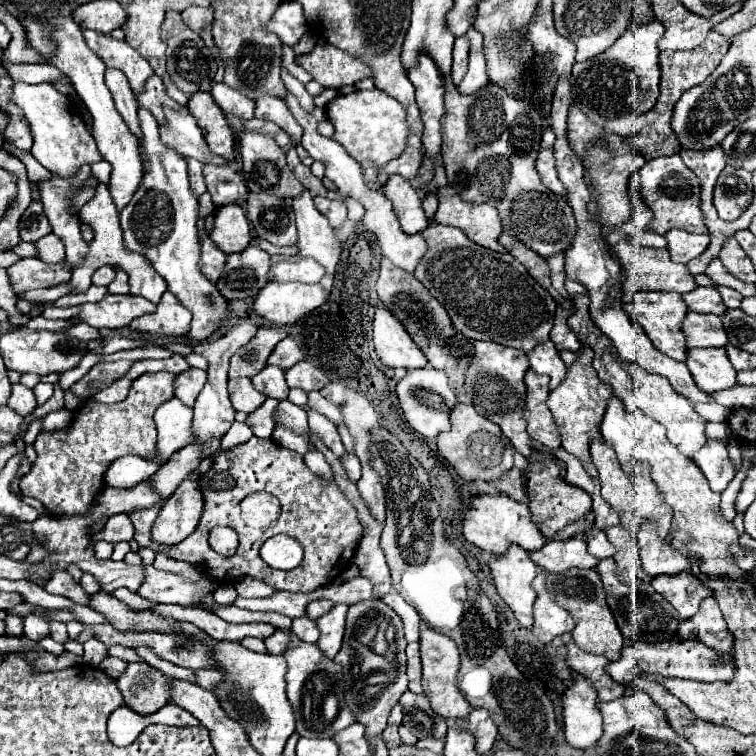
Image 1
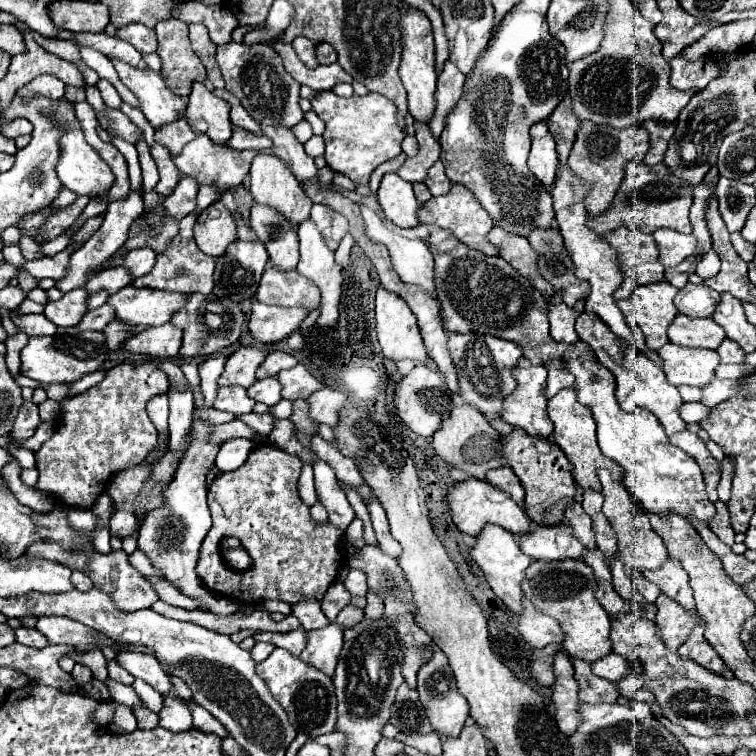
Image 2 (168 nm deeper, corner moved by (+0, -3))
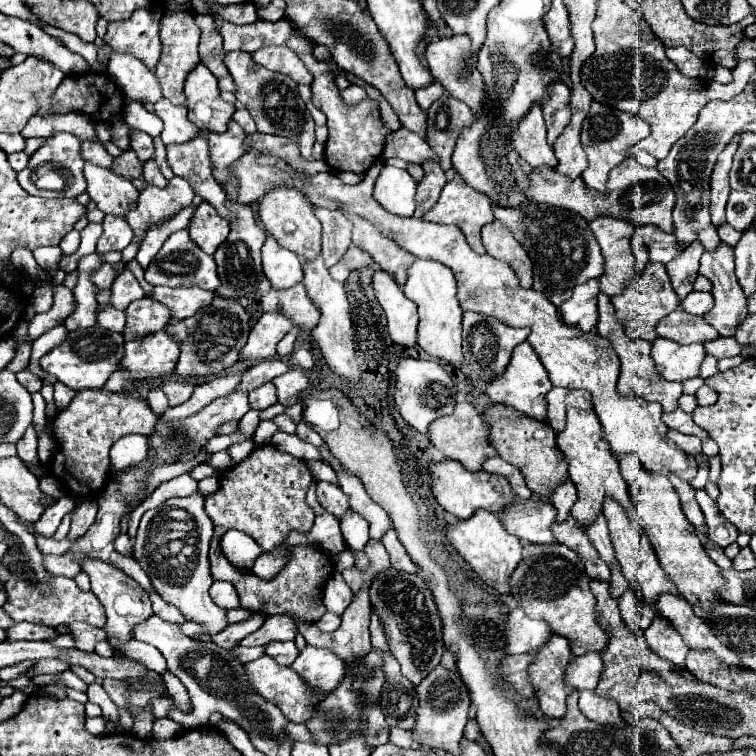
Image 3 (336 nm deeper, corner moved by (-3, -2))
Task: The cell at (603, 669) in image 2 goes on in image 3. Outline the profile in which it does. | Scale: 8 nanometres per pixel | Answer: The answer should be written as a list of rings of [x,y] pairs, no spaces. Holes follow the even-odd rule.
[[[597,652],[577,656],[569,662],[565,670],[565,684],[575,690],[593,690],[599,682],[603,670],[603,662]]]

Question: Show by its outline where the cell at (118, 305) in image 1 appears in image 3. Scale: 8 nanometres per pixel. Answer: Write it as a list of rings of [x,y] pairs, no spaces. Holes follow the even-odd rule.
[[[155,286],[151,298],[163,302],[165,306],[171,308],[171,314],[175,320],[185,320],[197,314],[199,308],[211,306],[213,298],[219,298],[217,292],[201,290],[197,286],[187,286],[187,288],[167,288],[167,286]]]

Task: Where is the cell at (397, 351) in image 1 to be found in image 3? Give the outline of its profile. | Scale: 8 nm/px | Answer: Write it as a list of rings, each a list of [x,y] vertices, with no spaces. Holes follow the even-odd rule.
[[[377,270],[373,274],[373,290],[387,314],[389,322],[387,328],[393,342],[411,348],[417,342],[417,320],[419,320],[415,302],[403,294],[401,286],[385,270]]]

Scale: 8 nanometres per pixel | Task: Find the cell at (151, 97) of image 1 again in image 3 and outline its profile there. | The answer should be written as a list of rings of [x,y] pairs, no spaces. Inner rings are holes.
[[[201,132],[195,142],[185,142],[183,146],[167,146],[167,164],[175,176],[185,178],[193,192],[223,212],[225,190],[213,178],[209,162],[209,146],[205,134]]]

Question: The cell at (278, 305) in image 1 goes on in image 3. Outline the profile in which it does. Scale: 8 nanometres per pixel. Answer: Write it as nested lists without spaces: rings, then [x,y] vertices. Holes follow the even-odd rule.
[[[265,312],[249,332],[247,346],[239,352],[241,360],[269,360],[275,356],[279,340],[291,330],[291,322],[283,314]]]

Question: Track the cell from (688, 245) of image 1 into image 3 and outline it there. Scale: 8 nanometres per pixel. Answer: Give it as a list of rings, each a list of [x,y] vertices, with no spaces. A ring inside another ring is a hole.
[[[651,224],[639,226],[637,234],[643,238],[643,244],[649,250],[651,262],[667,264],[671,258],[675,258],[679,254],[679,250],[675,248],[675,236],[659,230],[657,226],[651,226]]]

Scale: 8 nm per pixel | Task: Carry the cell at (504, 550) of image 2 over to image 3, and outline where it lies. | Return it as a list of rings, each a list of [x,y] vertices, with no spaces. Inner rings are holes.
[[[475,510],[475,514],[467,520],[457,520],[455,524],[445,526],[445,536],[451,542],[451,546],[459,552],[459,556],[473,568],[473,572],[491,588],[495,588],[501,594],[509,592],[509,576],[513,574],[515,566],[523,558],[523,546],[519,538],[511,536],[497,514],[489,510]]]

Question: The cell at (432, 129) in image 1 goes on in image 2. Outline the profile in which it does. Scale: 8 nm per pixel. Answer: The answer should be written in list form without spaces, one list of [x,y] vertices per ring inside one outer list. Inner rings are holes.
[[[410,9],[402,19],[400,27],[404,31],[404,51],[402,51],[402,63],[400,63],[400,79],[408,91],[408,109],[414,121],[418,123],[430,123],[434,109],[436,109],[436,69],[434,69],[434,37],[432,37],[432,27],[430,21],[424,17],[424,13]]]

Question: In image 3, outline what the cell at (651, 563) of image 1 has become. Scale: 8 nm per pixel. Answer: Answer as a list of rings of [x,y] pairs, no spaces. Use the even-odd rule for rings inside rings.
[[[661,594],[657,608],[673,622],[687,648],[711,650],[721,664],[729,668],[741,668],[739,656],[731,648],[721,644],[717,636],[711,634],[709,626],[693,612],[685,598],[679,598],[679,594]]]

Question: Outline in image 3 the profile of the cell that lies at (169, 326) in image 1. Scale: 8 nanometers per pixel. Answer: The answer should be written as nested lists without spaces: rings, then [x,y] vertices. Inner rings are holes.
[[[161,330],[141,340],[125,342],[125,358],[121,364],[129,372],[129,380],[139,382],[173,376],[177,358],[179,344]]]

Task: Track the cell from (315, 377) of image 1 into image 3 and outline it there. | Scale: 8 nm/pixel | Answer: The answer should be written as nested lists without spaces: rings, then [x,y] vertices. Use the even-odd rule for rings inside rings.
[[[291,368],[283,376],[275,378],[273,384],[277,386],[277,402],[283,406],[293,406],[295,402],[299,402],[299,394],[303,390],[313,388],[301,368]]]

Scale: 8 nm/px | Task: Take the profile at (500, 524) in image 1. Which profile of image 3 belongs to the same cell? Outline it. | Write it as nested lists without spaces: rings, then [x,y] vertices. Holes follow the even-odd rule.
[[[445,458],[441,462],[431,462],[429,464],[429,476],[431,476],[431,492],[435,496],[435,500],[453,516],[457,516],[459,520],[469,518],[477,508],[485,508],[485,510],[493,510],[495,514],[507,506],[509,502],[513,502],[513,492],[509,482],[499,476],[499,474],[489,474],[489,472],[469,472],[465,470],[465,466],[457,460]]]

